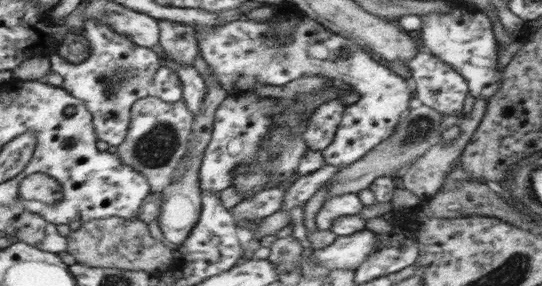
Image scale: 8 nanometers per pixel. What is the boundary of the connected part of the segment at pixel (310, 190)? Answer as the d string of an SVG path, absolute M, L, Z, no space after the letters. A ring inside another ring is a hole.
M324 163L324 166L316 170L315 173L306 174L304 177L298 178L291 187L286 189L283 207L280 207L280 210L288 212L295 209L296 206L300 206L300 204L305 205L318 189L322 189L324 184L339 173L341 168L340 166Z

